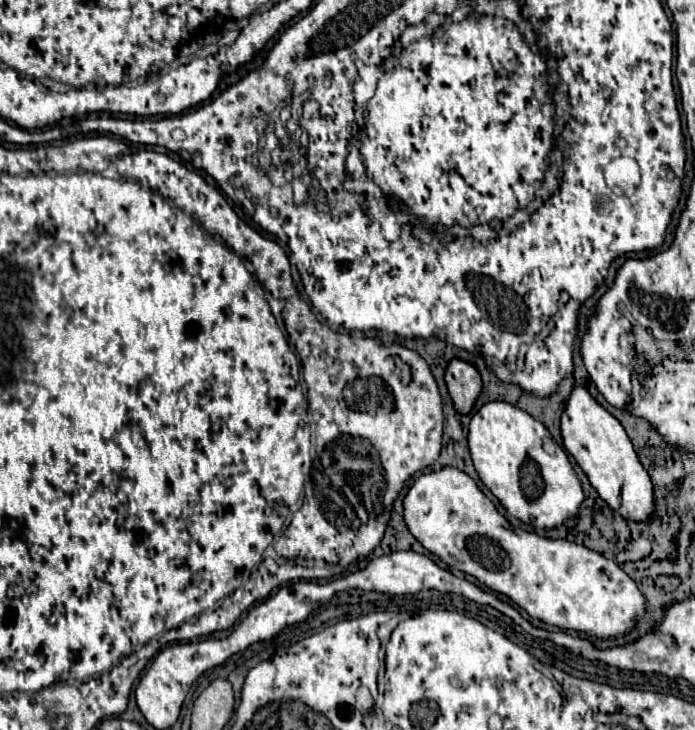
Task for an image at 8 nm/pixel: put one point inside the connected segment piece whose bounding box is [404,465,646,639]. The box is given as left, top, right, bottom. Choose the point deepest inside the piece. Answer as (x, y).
(576, 588)

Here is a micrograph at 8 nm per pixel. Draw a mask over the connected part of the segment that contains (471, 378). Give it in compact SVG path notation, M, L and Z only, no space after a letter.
M452 359L444 373L450 397L458 413L468 413L482 391L482 379L478 369L462 359Z

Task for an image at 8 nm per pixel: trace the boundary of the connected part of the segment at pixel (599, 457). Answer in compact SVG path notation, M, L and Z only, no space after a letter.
M584 385L572 387L572 393L560 415L562 441L568 453L578 461L578 465L588 475L592 487L598 495L622 517L642 521L654 515L652 507L652 481L646 469L640 465L630 439L626 437L620 421L612 417Z

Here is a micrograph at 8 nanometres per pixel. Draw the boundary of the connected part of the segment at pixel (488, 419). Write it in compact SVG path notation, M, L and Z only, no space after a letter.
M488 401L472 415L468 425L468 449L480 481L506 507L506 511L534 527L556 527L566 517L578 515L584 493L568 455L554 443L554 453L542 447L548 429L530 413L506 403Z

